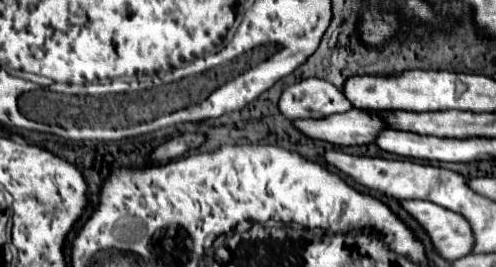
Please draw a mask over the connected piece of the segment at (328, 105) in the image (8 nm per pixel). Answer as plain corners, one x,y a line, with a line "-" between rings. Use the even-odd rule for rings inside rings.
303,79
295,85
289,85
279,99
279,111
291,121
323,119
349,109
351,103
345,99
343,91
325,79

